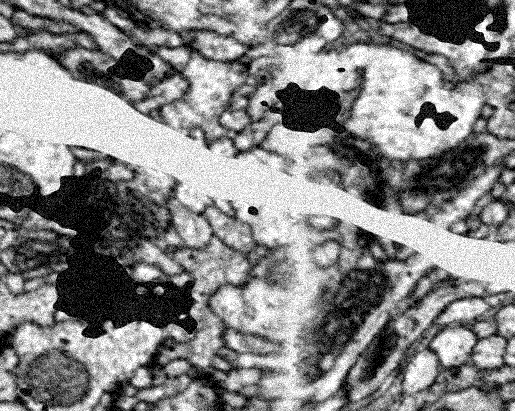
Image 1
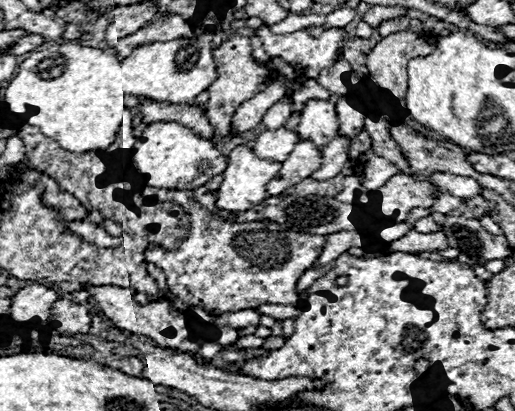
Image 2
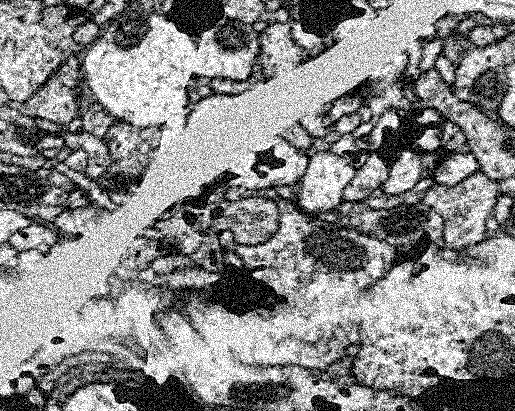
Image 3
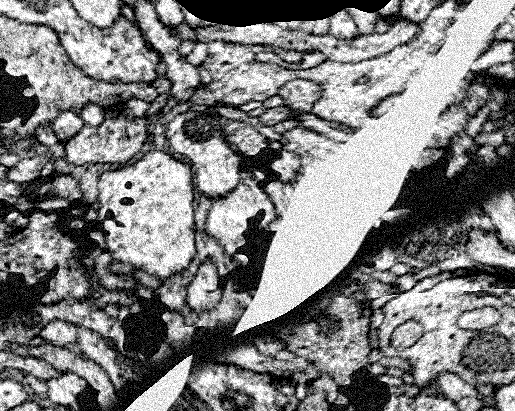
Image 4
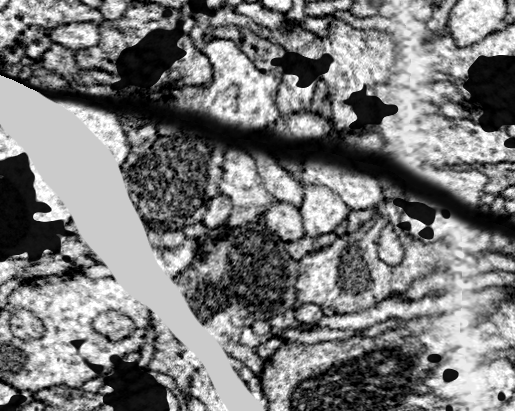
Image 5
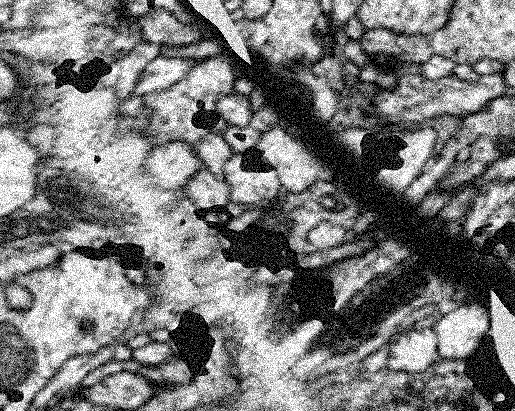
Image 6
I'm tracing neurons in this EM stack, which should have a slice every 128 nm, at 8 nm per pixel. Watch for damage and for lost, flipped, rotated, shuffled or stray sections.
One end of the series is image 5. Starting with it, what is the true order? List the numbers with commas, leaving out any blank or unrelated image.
5, 4, 6, 1, 3, 2

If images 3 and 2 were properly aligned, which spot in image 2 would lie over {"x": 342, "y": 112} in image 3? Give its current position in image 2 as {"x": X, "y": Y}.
{"x": 261, "y": 108}

